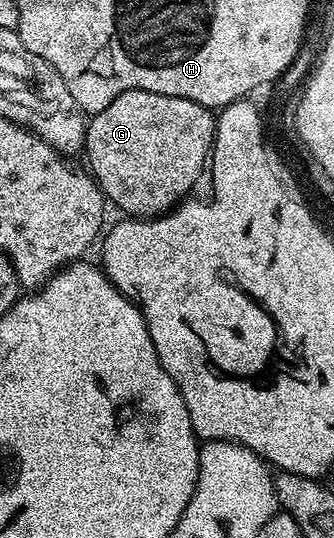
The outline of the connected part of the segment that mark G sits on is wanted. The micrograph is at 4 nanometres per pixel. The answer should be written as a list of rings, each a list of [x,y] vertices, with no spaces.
[[[125,90],[125,94],[117,94],[117,98],[113,98],[113,102],[109,102],[109,106],[105,106],[105,110],[94,113],[87,120],[87,137],[83,143],[85,149],[85,157],[87,156],[86,167],[89,169],[95,181],[98,182],[99,188],[103,191],[104,197],[108,201],[111,200],[117,207],[131,218],[150,218],[160,215],[180,203],[188,195],[187,192],[199,180],[199,175],[204,175],[205,169],[209,164],[211,155],[211,146],[215,143],[215,121],[216,113],[212,109],[201,106],[197,102],[193,102],[189,98],[177,98],[176,96],[166,96],[165,94],[153,94],[149,90]]]

